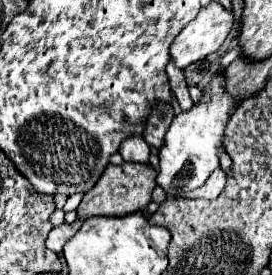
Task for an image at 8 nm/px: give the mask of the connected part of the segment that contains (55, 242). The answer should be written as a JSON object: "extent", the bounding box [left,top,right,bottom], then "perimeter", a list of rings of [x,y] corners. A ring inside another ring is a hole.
{"extent":[46,219,84,253],"perimeter":[[[76,219],[74,223],[64,223],[64,225],[60,225],[60,227],[54,227],[50,233],[48,233],[48,239],[46,239],[46,247],[50,249],[50,251],[54,251],[54,253],[62,253],[62,247],[64,247],[64,243],[80,229],[80,225],[82,225],[84,219]]]}

